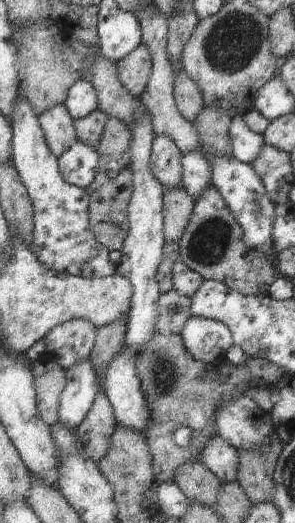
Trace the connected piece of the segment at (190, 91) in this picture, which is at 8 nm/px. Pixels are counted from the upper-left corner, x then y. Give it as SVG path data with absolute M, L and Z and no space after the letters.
M181 70L174 79L173 95L181 115L195 124L197 116L205 105L198 85L185 70Z

